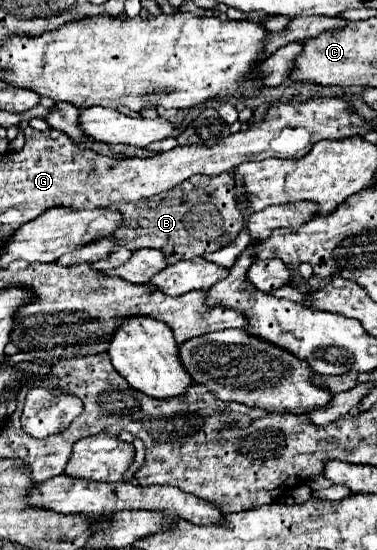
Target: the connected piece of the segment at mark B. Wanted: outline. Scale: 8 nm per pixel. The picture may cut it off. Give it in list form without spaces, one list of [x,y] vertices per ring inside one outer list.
[[[230,174],[192,176],[168,192],[136,202],[116,202],[108,206],[108,210],[116,210],[124,218],[122,226],[112,234],[116,244],[122,244],[130,252],[156,248],[166,256],[168,264],[216,252],[234,242],[244,228],[244,218],[236,208],[234,180]]]

